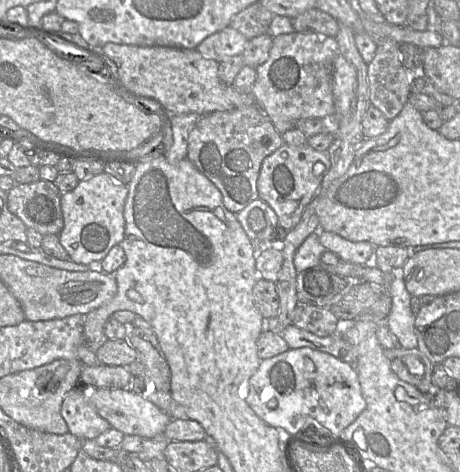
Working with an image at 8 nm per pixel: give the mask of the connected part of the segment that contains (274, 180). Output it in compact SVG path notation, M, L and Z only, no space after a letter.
M284 143L263 159L257 179L258 196L275 211L279 226L290 231L299 223L305 207L317 195L330 166L328 150L317 151L308 144L292 146Z

